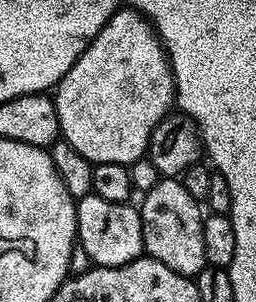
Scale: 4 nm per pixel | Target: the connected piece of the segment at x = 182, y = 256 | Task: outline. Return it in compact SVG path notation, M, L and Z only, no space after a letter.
M177 178L158 179L157 185L144 193L142 200L145 201L139 204L139 226L143 230L144 255L163 262L163 266L175 270L175 274L196 278L207 267L203 250L205 221L202 205L195 198L191 198L191 194L187 194Z

